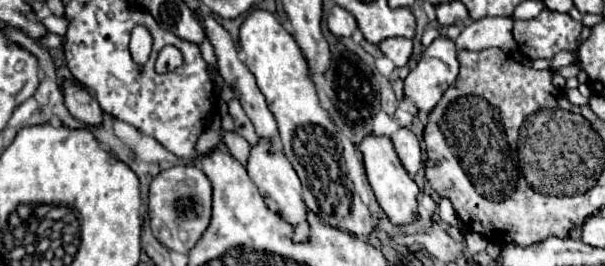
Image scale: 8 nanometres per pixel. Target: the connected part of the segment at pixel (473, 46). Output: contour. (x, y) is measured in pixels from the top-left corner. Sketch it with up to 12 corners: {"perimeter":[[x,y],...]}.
{"perimeter":[[513,16],[483,18],[465,26],[457,48],[497,46],[513,52]]}

